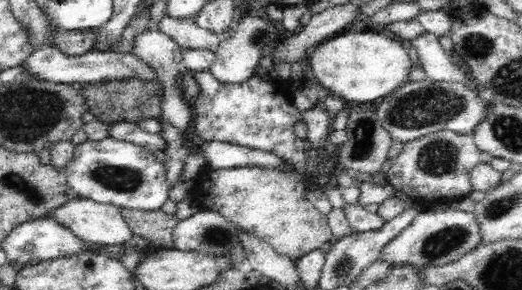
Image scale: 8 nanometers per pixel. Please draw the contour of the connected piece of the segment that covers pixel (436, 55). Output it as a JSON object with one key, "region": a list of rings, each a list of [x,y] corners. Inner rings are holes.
{"region":[[[424,32],[407,41],[409,45],[416,48],[427,78],[434,82],[457,81],[458,83],[470,83],[470,86],[475,84],[474,81],[466,78],[464,71],[450,60],[451,56],[442,49],[438,38],[430,32]]]}

